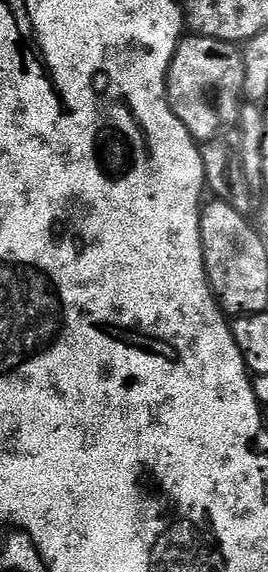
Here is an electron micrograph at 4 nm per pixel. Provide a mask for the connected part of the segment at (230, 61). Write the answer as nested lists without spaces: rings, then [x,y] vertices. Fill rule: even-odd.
[[[196,36],[182,37],[169,65],[167,84],[169,103],[183,128],[198,143],[216,138],[223,130],[236,127],[241,120],[245,98],[245,59],[232,42]]]

